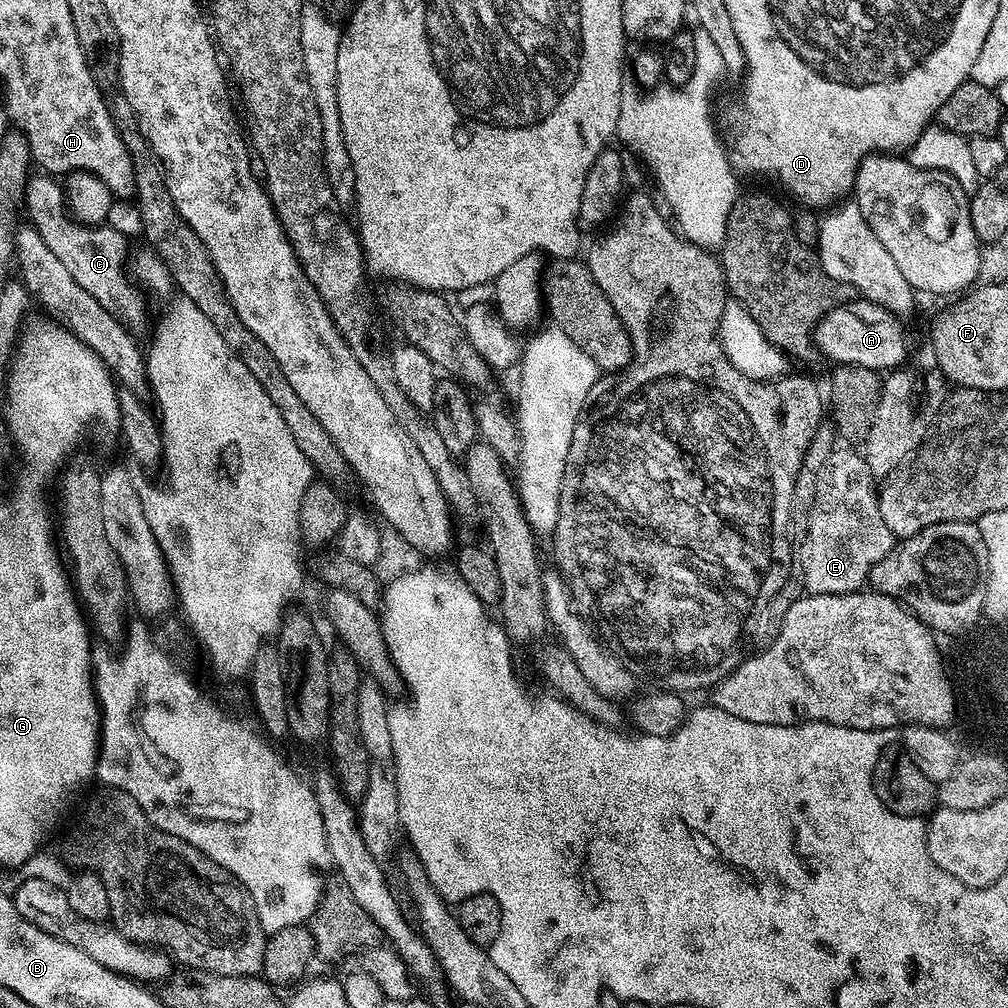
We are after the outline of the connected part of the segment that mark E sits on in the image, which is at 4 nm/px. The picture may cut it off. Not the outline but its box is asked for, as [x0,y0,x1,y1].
[798,447,894,596]

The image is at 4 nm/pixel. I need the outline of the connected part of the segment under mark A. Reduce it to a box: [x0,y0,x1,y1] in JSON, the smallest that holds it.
[814,298,908,373]

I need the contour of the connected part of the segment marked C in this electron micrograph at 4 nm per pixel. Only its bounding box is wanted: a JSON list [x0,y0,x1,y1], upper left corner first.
[22,175,144,330]

